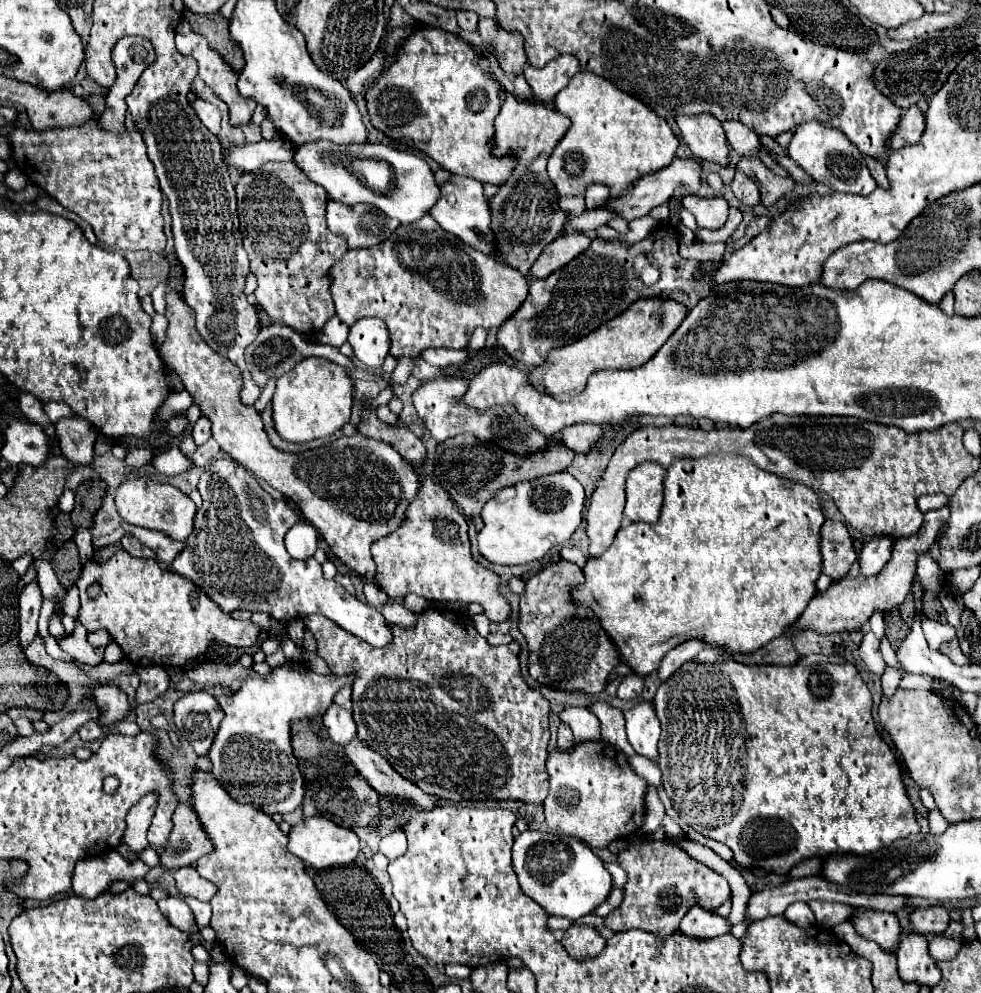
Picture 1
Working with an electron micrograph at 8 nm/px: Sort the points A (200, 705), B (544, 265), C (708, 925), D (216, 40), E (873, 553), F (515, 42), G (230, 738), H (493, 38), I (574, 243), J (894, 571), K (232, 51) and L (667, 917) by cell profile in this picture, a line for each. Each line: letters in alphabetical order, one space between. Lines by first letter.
A
B I
C
D K
E
F H
G
J
L

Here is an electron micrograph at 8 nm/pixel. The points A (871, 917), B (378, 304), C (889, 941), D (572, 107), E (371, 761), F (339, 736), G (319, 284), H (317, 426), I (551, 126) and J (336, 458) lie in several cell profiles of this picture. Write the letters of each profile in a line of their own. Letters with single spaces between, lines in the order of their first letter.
A C
B
D
E
F
G
H
I
J

